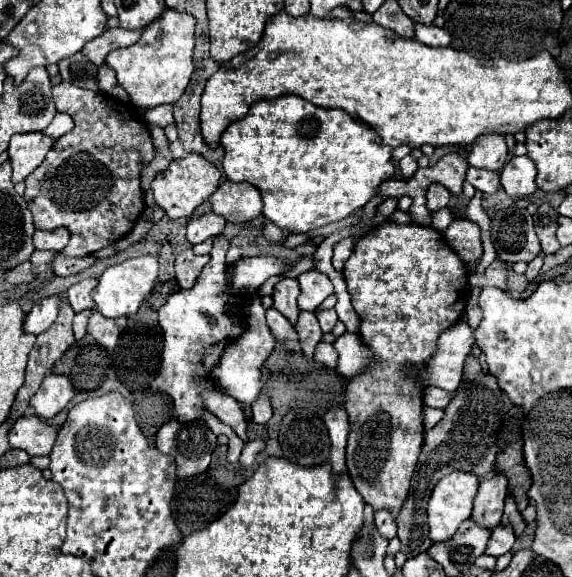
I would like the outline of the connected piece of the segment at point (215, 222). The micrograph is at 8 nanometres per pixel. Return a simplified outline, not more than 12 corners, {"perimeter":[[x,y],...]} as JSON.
{"perimeter":[[213,211],[189,219],[187,241],[199,245],[221,235],[225,219]]}

